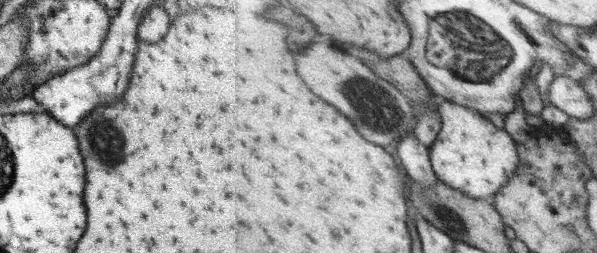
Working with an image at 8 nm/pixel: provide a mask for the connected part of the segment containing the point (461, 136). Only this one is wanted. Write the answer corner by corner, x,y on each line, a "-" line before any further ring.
448,100
438,101
439,113
443,120
441,131
434,144
429,148
429,155
433,164
433,169
440,181
461,190
468,196
482,199
484,201
494,202
496,192
512,179
516,167
520,162
520,147
512,138
512,135
504,128
500,129
494,126
487,115
483,115
476,110
460,106
455,102

